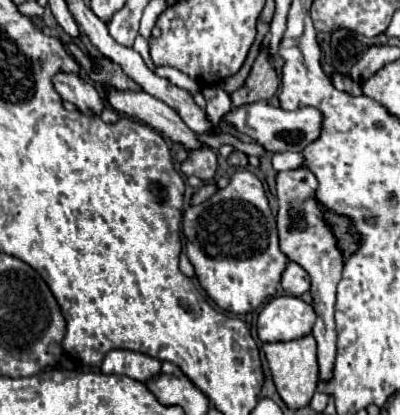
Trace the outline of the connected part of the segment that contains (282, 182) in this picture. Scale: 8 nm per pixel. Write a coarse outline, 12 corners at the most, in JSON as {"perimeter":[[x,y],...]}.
{"perimeter":[[306,170],[276,174],[280,250],[312,280],[320,378],[344,258]]}

